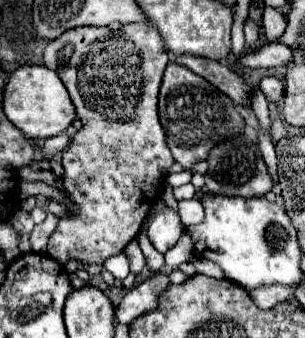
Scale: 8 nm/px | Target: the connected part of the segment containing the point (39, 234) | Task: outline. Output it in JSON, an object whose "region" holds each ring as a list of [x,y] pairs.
{"region":[[[48,213],[46,220],[44,220],[42,224],[34,226],[34,230],[32,230],[32,234],[30,234],[30,242],[32,242],[32,248],[34,248],[38,254],[42,254],[42,252],[46,250],[46,242],[48,242],[48,238],[50,238],[50,234],[54,232],[57,224],[58,218],[56,218],[54,214]]]}

